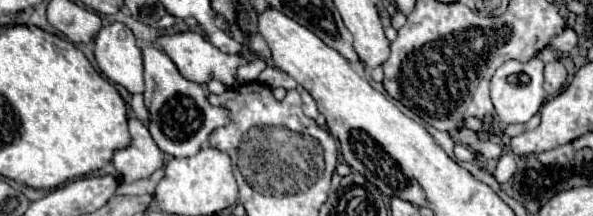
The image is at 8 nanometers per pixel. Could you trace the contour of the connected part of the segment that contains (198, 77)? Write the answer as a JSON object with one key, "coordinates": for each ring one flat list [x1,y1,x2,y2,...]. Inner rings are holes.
{"coordinates":[[178,32,178,34,168,34,168,36,158,36,154,40,154,46,160,48,162,52,166,52,170,56,170,60,176,64,178,72,190,80,190,82,198,82,198,84,206,84,212,78,222,80,226,86,234,86,236,84,236,68,242,62,240,56,228,56,224,52,220,52,216,46,210,44,208,38,204,38,198,32]]}

